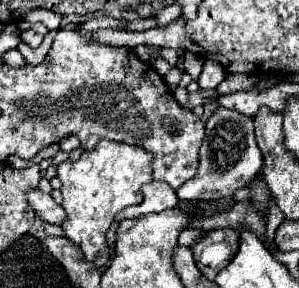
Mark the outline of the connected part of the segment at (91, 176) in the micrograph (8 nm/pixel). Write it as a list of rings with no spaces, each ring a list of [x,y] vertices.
[[[103,140],[93,150],[83,152],[77,162],[63,162],[57,166],[63,196],[61,206],[67,212],[67,220],[61,224],[61,228],[65,238],[81,248],[85,262],[91,262],[97,268],[107,264],[109,248],[105,234],[117,212],[143,202],[141,186],[151,182],[151,158],[153,156],[139,146]]]

